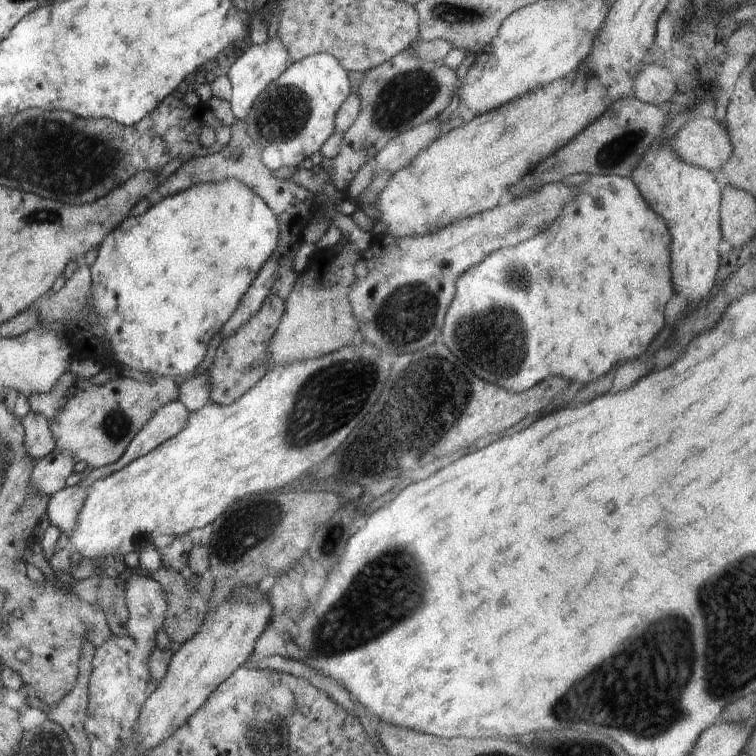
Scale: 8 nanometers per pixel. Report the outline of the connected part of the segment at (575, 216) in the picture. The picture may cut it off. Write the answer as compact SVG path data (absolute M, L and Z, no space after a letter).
M590 175L590 178L578 186L579 193L570 199L549 227L544 228L528 240L519 242L514 246L504 246L493 253L486 255L478 264L465 270L455 282L455 295L445 314L444 330L440 334L440 341L450 348L450 352L462 352L462 362L486 382L498 384L512 392L526 390L536 382L548 376L564 376L578 382L592 382L602 372L610 370L616 362L640 356L654 336L664 326L664 304L672 298L672 278L670 278L670 232L666 222L640 196L638 188L630 177L618 175Z

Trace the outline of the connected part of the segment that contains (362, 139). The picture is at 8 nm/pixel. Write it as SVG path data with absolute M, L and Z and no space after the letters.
M412 47L365 73L356 93L361 102L360 114L344 133L340 152L332 160L333 177L330 179L329 190L336 197L345 196L352 178L368 158L372 158L398 134L438 118L452 102L458 84L454 69L443 62L423 61Z

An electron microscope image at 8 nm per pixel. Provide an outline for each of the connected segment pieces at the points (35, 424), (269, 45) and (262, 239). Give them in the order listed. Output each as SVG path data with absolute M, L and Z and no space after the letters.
M29 411L22 421L25 430L24 446L34 460L38 461L55 450L55 438L45 416Z
M272 36L262 44L248 46L238 57L231 67L226 70L230 79L232 94L230 97L230 108L238 121L244 121L250 112L254 100L262 94L271 82L274 82L286 70L290 62L290 55L279 36Z
M224 179L217 183L200 183L186 190L171 194L159 203L152 205L141 216L128 216L116 227L97 248L98 256L89 267L92 279L92 299L87 318L69 323L50 323L40 321L40 327L52 329L57 333L64 333L73 342L76 359L96 359L103 354L109 354L117 368L136 368L150 377L172 377L176 380L184 379L185 374L198 368L204 360L208 343L212 337L224 326L241 302L241 298L256 278L258 271L275 251L279 241L279 222L273 210L249 186L236 179Z

